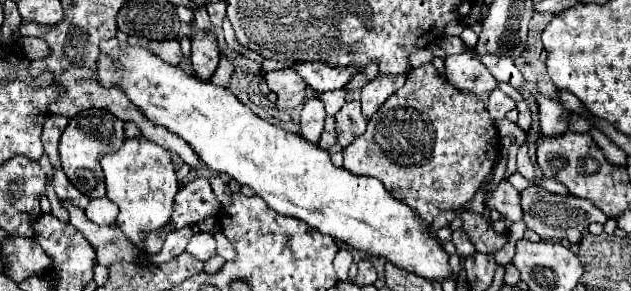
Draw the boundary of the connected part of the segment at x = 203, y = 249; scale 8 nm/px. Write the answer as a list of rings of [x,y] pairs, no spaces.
[[[207,232],[193,234],[193,238],[189,240],[189,246],[187,246],[187,252],[191,252],[193,256],[197,256],[203,262],[213,258],[217,254],[215,252],[215,238],[213,238],[213,234],[207,234]]]

